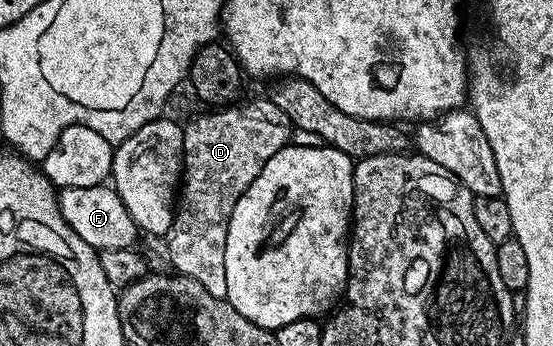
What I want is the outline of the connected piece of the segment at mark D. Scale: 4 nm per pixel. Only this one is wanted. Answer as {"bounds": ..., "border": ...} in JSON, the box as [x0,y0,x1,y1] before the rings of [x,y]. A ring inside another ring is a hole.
{"bounds":[167,99,291,300],"border":[[[272,99],[253,100],[250,104],[238,103],[236,106],[221,106],[209,110],[206,116],[190,119],[184,125],[183,138],[184,171],[180,179],[179,195],[176,197],[176,211],[173,213],[167,241],[169,241],[169,260],[180,275],[191,278],[220,300],[227,294],[227,274],[225,273],[225,251],[227,250],[227,230],[235,202],[259,178],[259,170],[267,166],[270,158],[275,158],[279,150],[290,143],[291,125],[287,114],[273,104]]]}

